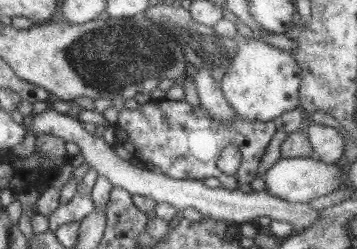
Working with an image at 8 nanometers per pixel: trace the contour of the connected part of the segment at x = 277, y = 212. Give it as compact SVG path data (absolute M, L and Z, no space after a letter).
M45 109L41 113L35 113L26 126L26 132L32 132L34 136L49 134L62 137L73 142L78 148L78 159L85 161L93 168L97 175L107 177L113 187L121 187L132 194L150 196L156 203L166 202L176 208L177 214L181 214L185 208L195 208L203 217L241 224L259 218L269 218L279 222L288 222L296 232L309 228L320 217L319 210L313 209L307 203L296 203L281 200L271 196L271 193L263 191L242 192L239 189L229 190L223 187L209 188L200 180L181 180L165 176L159 170L145 169L139 165L133 165L125 161L113 152L109 144L102 138L90 134L81 127L77 118L68 117L55 112L53 109Z

